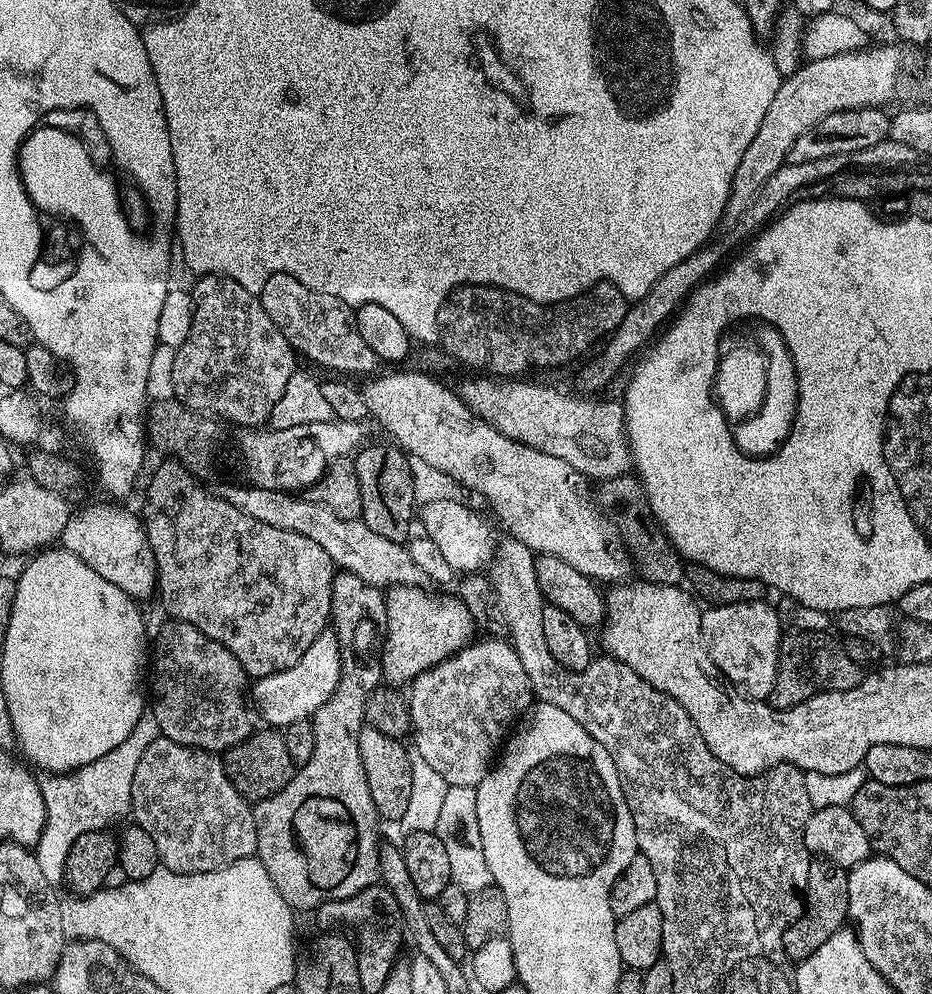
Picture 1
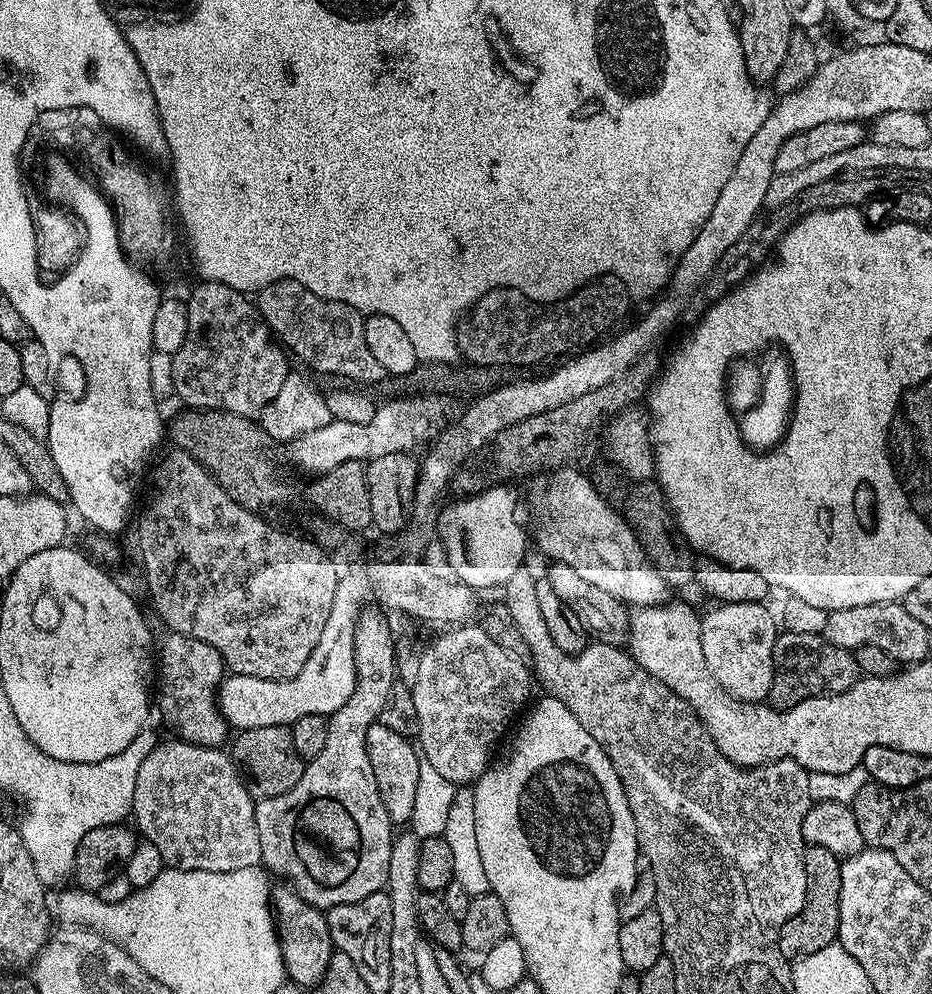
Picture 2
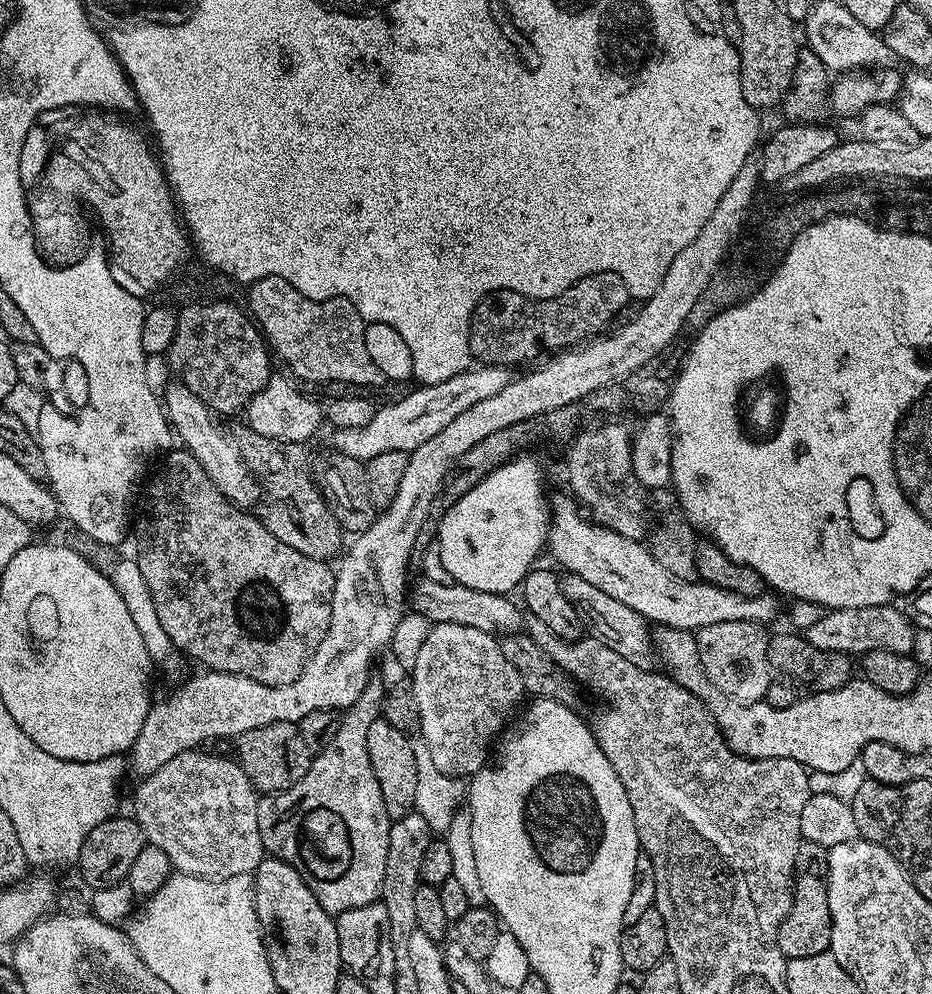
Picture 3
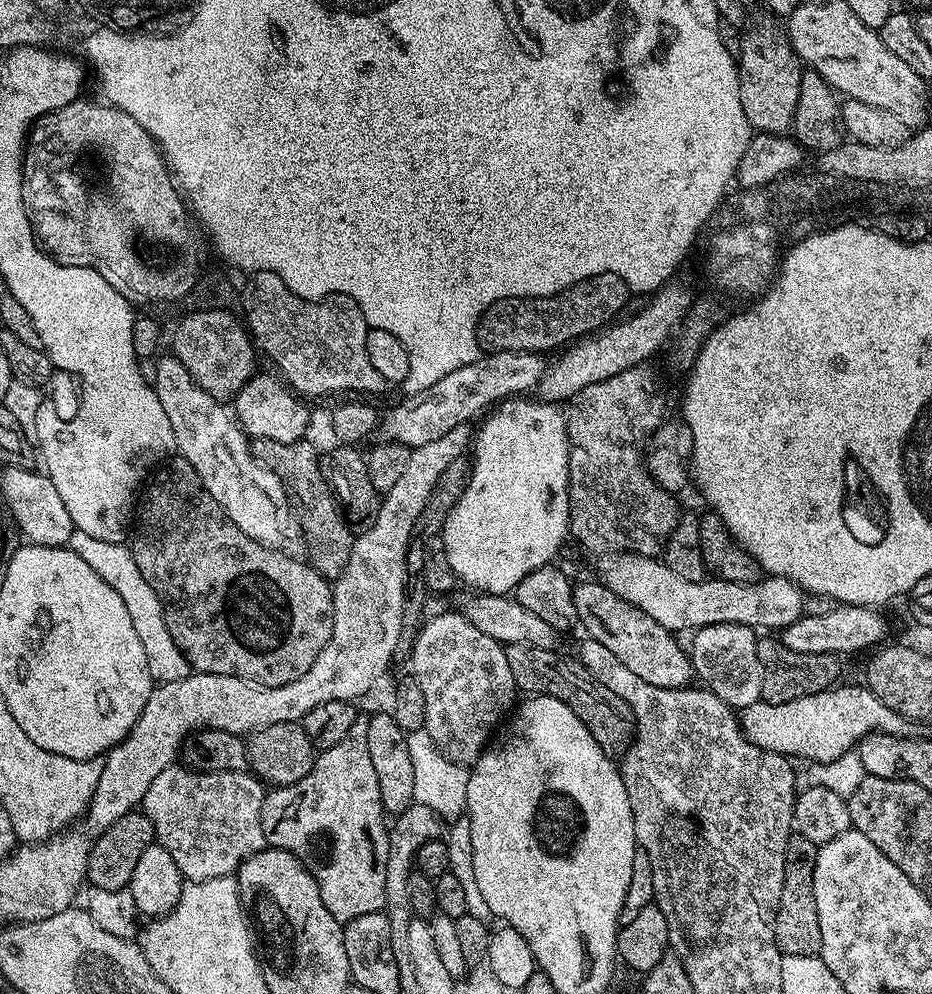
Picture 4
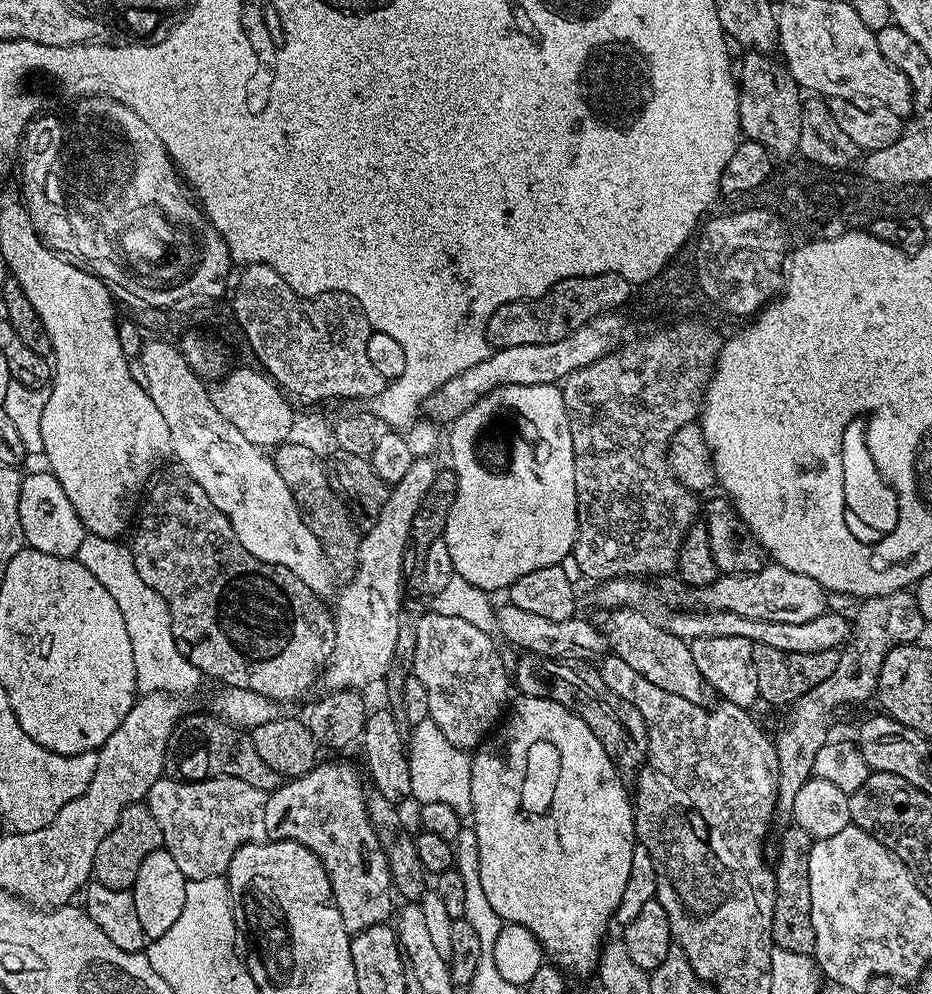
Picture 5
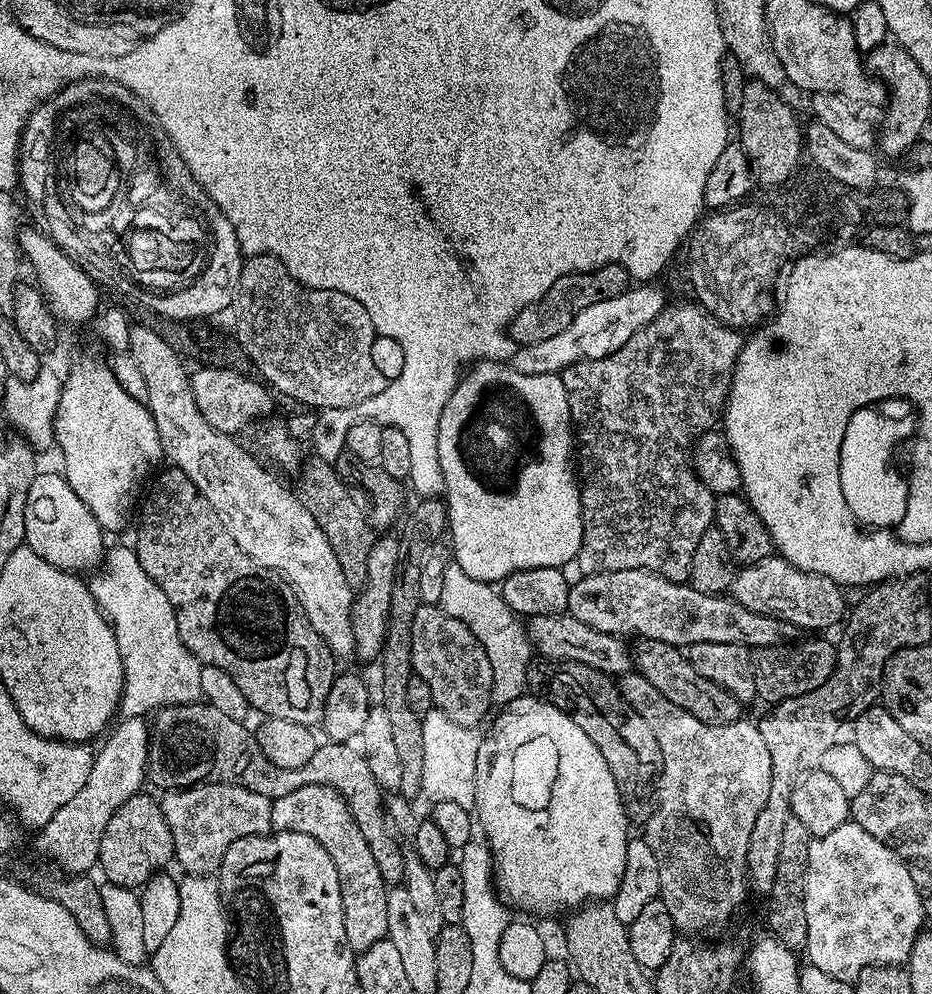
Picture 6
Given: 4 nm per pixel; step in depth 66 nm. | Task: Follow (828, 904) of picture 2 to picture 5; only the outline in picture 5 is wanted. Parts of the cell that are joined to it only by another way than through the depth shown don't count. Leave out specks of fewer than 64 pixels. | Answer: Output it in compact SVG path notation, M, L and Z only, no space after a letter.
M794 823L787 825L788 829L780 836L780 849L774 859L774 871L776 874L776 897L774 898L774 922L772 923L773 945L782 950L790 950L790 954L802 954L812 956L815 953L814 946L814 922L810 922L810 850L813 839L802 826Z

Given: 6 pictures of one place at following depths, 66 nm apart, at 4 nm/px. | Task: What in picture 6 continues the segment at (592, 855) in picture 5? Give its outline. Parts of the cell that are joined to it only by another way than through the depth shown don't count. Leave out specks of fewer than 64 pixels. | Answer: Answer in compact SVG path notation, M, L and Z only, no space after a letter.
M525 694L507 701L504 708L496 716L492 729L485 735L478 746L478 770L474 770L474 794L476 806L474 816L484 823L483 839L492 852L492 870L496 891L513 909L521 908L524 912L537 912L540 916L548 916L551 912L575 910L593 902L608 902L616 895L618 884L622 882L622 870L626 870L626 846L630 839L628 827L630 821L624 810L624 803L618 794L618 786L614 782L614 774L610 774L610 766L606 766L606 758L594 742L590 742L590 734L574 722L567 712L558 710L553 704L539 700L537 696Z

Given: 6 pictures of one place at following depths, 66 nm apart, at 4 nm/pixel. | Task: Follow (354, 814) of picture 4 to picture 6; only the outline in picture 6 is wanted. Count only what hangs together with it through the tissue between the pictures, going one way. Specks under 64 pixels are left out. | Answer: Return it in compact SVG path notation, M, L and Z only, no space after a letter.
M302 786L286 798L272 801L272 827L277 832L310 834L334 858L334 870L338 870L338 882L342 890L342 914L346 922L346 942L353 953L365 952L374 942L388 935L386 926L386 898L388 888L374 862L366 838L358 830L350 814L348 804L336 789L330 786Z

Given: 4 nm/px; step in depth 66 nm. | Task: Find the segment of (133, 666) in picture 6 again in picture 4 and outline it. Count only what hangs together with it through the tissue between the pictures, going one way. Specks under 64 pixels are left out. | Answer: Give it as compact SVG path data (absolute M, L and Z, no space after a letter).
M73 531L66 545L110 590L118 593L122 603L126 605L126 611L130 614L130 622L134 622L134 631L142 642L142 650L146 652L146 666L150 670L153 681L165 684L166 682L178 682L184 680L190 674L188 657L170 638L170 630L166 630L166 618L162 610L162 602L154 590L150 590L150 582L142 578L142 570L138 570L138 562L134 562L134 554L127 543L115 544L114 542L102 542L102 538L93 538L91 534L82 534Z

